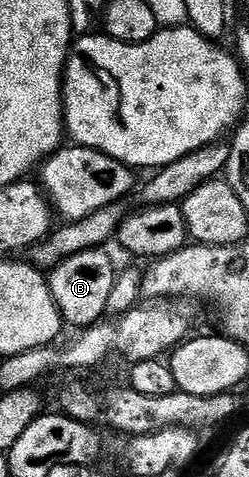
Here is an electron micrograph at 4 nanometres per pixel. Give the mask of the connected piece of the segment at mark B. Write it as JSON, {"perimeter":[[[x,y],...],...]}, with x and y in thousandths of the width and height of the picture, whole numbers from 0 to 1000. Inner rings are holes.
{"perimeter":[[[422,518],[337,524],[321,532],[289,532],[273,543],[241,547],[237,553],[197,564],[193,585],[201,589],[201,606],[209,608],[209,625],[249,658],[253,673],[277,686],[285,679],[297,692],[341,692],[361,681],[398,677],[422,665],[410,660],[430,660],[434,623],[450,618],[466,560],[458,562],[458,545],[426,526]]]}

